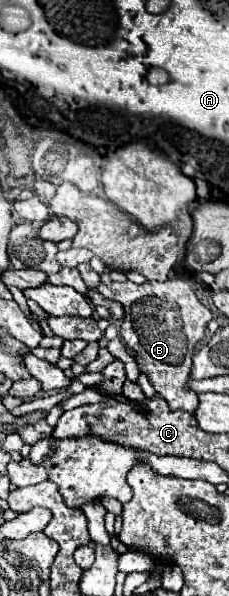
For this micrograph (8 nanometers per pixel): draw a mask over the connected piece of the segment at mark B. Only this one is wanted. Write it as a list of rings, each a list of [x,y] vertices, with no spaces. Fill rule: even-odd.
[[[169,279],[165,283],[147,281],[135,285],[131,281],[99,285],[97,291],[103,297],[115,299],[125,307],[125,319],[121,325],[121,337],[133,349],[141,373],[149,375],[157,395],[161,395],[169,409],[181,409],[193,413],[197,409],[197,393],[189,391],[189,363],[195,353],[195,343],[203,337],[211,311],[195,297],[193,289],[183,279]]]

